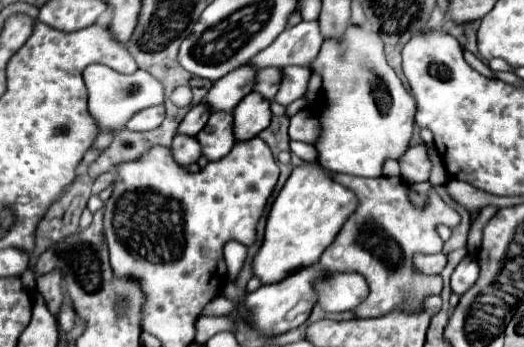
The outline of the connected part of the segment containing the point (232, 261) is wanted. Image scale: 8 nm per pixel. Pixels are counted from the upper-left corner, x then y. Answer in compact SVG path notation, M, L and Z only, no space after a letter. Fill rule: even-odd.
M227 242L225 244L225 262L227 262L227 270L229 270L231 280L235 280L237 274L241 272L245 258L247 258L247 246L243 246L241 242Z

